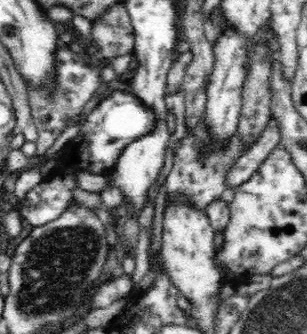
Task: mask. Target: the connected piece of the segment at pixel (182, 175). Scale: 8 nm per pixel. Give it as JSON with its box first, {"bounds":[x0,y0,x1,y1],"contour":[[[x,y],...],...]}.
{"bounds":[165,114,250,210],"contour":[[[202,114],[193,125],[189,125],[189,119],[186,120],[186,124],[188,125],[188,134],[182,138],[182,142],[178,144],[174,153],[173,166],[165,180],[166,192],[168,194],[186,193],[186,196],[190,197],[191,201],[199,206],[199,209],[206,210],[210,202],[220,200],[220,195],[226,189],[226,174],[230,172],[234,162],[247,150],[250,141],[244,142],[238,133],[230,134],[228,138],[216,138],[215,134],[207,129],[205,114]]]}

